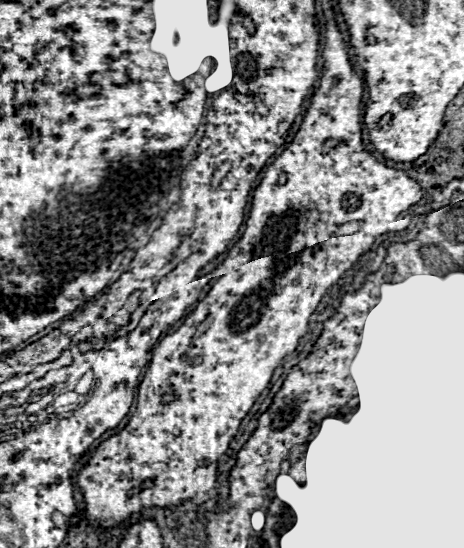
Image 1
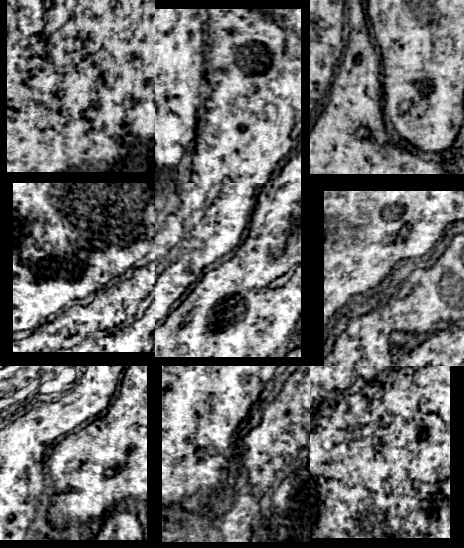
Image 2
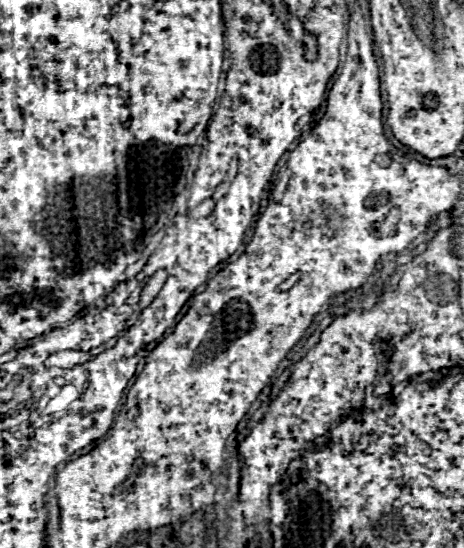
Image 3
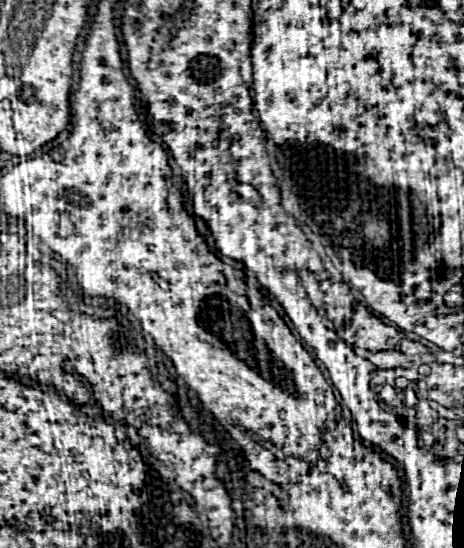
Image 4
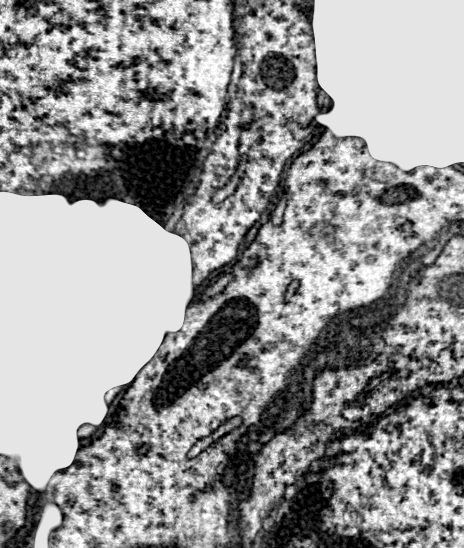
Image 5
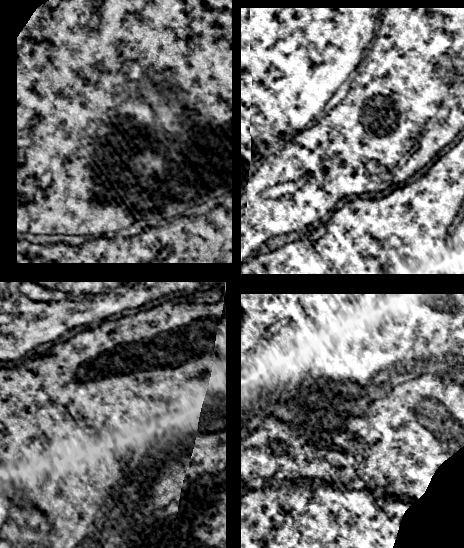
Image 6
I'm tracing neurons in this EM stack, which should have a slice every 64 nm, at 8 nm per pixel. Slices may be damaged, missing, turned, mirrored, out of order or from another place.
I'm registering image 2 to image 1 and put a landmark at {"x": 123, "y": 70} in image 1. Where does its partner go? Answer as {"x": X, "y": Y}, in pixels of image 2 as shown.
{"x": 135, "y": 53}

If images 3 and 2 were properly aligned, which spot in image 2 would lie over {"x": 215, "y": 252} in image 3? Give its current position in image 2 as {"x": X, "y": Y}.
{"x": 209, "y": 254}

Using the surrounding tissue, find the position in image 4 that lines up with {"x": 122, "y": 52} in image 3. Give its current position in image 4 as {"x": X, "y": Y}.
{"x": 347, "y": 52}

